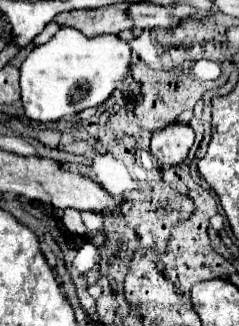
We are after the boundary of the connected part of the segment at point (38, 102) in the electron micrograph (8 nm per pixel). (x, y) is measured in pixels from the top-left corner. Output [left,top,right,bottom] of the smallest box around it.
[20,28,130,122]

